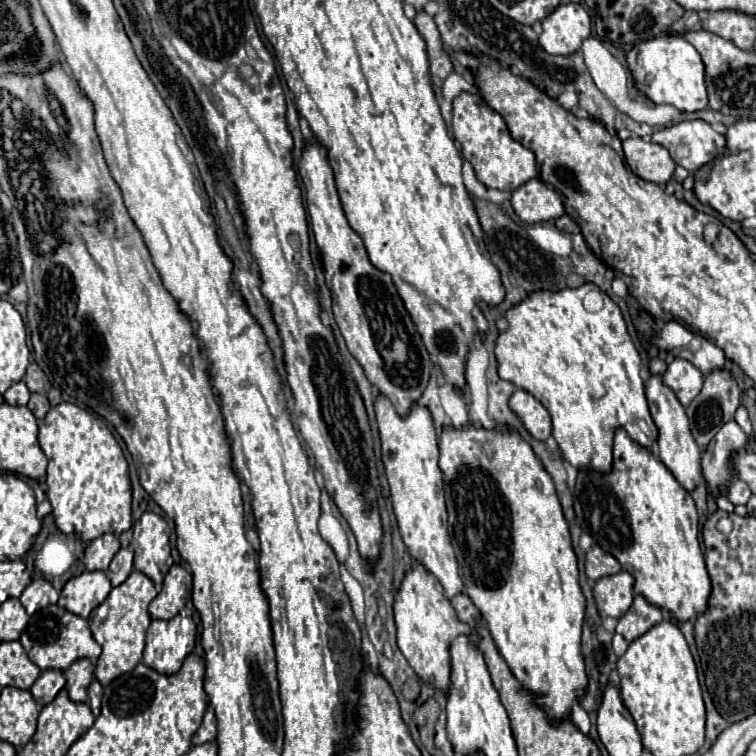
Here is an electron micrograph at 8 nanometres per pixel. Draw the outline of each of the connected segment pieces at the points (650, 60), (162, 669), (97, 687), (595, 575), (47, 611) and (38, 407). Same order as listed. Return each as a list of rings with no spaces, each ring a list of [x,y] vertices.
[[[661,35],[651,41],[643,41],[631,49],[631,53],[627,55],[627,63],[637,81],[637,87],[653,103],[667,103],[685,113],[697,113],[709,107],[703,59],[699,57],[699,51],[683,37]]]
[[[177,615],[169,621],[151,621],[147,629],[147,643],[143,663],[161,675],[175,675],[185,657],[193,651],[197,625],[187,615]]]
[[[95,679],[95,681],[89,685],[89,705],[91,705],[91,709],[93,709],[95,715],[99,715],[101,697],[103,697],[103,687],[101,687],[101,683]]]
[[[593,545],[589,551],[587,551],[587,561],[585,561],[585,575],[593,581],[605,577],[605,575],[615,575],[621,571],[621,565],[619,561],[611,555],[611,553],[605,553],[599,545]]]
[[[49,605],[45,609],[41,609],[39,613],[35,613],[23,635],[21,635],[21,645],[27,651],[29,659],[39,667],[39,669],[57,669],[57,671],[65,671],[73,661],[77,659],[97,659],[101,655],[101,647],[93,641],[91,629],[89,629],[89,621],[69,613],[67,609],[59,607],[59,605]]]
[[[33,393],[27,407],[31,409],[31,413],[33,413],[37,419],[43,419],[45,413],[49,411],[49,401],[47,401],[47,397],[41,395],[41,393]]]

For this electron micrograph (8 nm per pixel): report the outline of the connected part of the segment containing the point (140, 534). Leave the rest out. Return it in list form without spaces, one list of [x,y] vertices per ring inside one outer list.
[[[151,511],[143,513],[141,519],[133,525],[133,541],[129,548],[134,553],[134,569],[145,573],[159,591],[167,573],[165,561],[171,553],[165,519]]]

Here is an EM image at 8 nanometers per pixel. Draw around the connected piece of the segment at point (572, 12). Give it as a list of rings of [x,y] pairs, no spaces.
[[[567,3],[567,5],[559,5],[559,9],[555,9],[555,13],[543,21],[543,33],[539,37],[539,43],[547,53],[567,57],[567,55],[573,55],[589,35],[591,35],[589,13],[581,5]]]

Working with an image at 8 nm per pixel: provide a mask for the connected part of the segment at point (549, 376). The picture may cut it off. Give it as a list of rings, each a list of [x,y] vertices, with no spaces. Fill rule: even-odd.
[[[585,283],[585,285],[581,285],[581,287],[579,287],[579,289],[565,289],[565,291],[559,291],[559,293],[533,293],[533,295],[531,295],[531,297],[527,297],[527,299],[525,299],[525,301],[523,301],[523,303],[521,303],[521,305],[517,305],[517,307],[513,307],[513,309],[511,309],[511,311],[507,311],[507,315],[505,315],[505,317],[507,317],[507,321],[509,321],[509,329],[507,329],[507,331],[503,331],[503,333],[501,333],[501,335],[499,335],[499,337],[497,337],[497,347],[495,347],[495,355],[497,355],[497,361],[499,361],[499,377],[501,377],[501,379],[505,379],[505,381],[511,381],[511,383],[513,383],[513,385],[515,385],[515,387],[519,387],[519,389],[525,389],[525,391],[527,391],[527,393],[531,393],[531,395],[533,395],[533,397],[535,397],[535,399],[537,399],[537,401],[541,401],[541,403],[543,403],[543,407],[545,407],[545,409],[547,409],[547,411],[549,411],[549,415],[551,415],[551,419],[553,419],[553,437],[555,437],[555,441],[557,441],[557,445],[559,445],[559,449],[561,449],[561,453],[563,453],[563,459],[565,459],[565,461],[569,461],[569,463],[571,463],[571,465],[573,465],[573,467],[575,467],[575,469],[577,469],[577,471],[583,471],[583,469],[589,469],[589,467],[591,467],[591,469],[593,469],[593,471],[599,471],[599,473],[611,473],[611,467],[613,467],[613,437],[615,437],[615,431],[617,431],[617,429],[625,429],[625,431],[627,431],[627,435],[629,435],[629,437],[631,437],[631,439],[633,439],[633,441],[635,441],[635,443],[639,443],[639,445],[641,445],[641,447],[645,447],[645,449],[653,449],[653,445],[655,445],[655,443],[657,443],[657,437],[659,437],[659,431],[657,431],[657,425],[655,425],[655,423],[653,423],[653,419],[651,419],[651,413],[649,413],[649,407],[647,407],[647,399],[645,399],[645,389],[643,389],[643,379],[641,379],[641,375],[639,375],[639,371],[641,371],[641,357],[639,357],[639,353],[637,353],[637,349],[635,349],[635,345],[633,345],[633,341],[631,341],[631,337],[629,337],[629,333],[627,333],[627,327],[625,327],[625,321],[623,321],[623,315],[621,315],[621,311],[619,311],[619,307],[617,307],[617,303],[615,303],[615,301],[611,301],[611,297],[609,297],[609,295],[607,295],[607,294],[606,294],[606,293],[604,293],[604,292],[603,292],[603,291],[601,291],[601,290],[600,290],[600,289],[599,289],[599,288],[598,288],[598,287],[595,287],[595,285],[591,285],[591,283]],[[594,290],[598,290],[598,291],[600,291],[600,292],[601,292],[601,293],[602,293],[602,295],[603,295],[603,299],[605,299],[605,307],[603,307],[603,308],[602,308],[602,309],[601,309],[601,310],[599,310],[599,311],[597,311],[597,312],[595,312],[595,311],[591,311],[591,310],[590,310],[590,311],[588,311],[588,310],[587,310],[587,309],[585,309],[585,307],[584,307],[584,305],[583,305],[583,300],[584,300],[584,298],[585,298],[585,296],[586,296],[586,295],[587,295],[587,294],[588,294],[588,293],[589,293],[589,292],[591,292],[591,291],[594,291]]]

